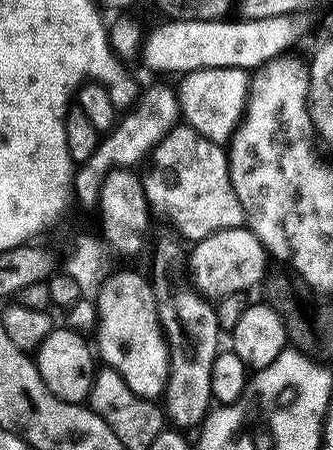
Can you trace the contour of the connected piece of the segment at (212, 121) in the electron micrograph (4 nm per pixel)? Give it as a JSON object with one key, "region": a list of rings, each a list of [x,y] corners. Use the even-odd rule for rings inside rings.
{"region":[[[214,67],[185,74],[179,81],[176,93],[179,110],[183,120],[191,128],[202,133],[210,141],[227,144],[230,134],[237,128],[242,114],[245,112],[246,99],[249,94],[249,76],[238,67]],[[194,77],[210,77],[210,85],[206,81],[198,81],[194,85]]]}

